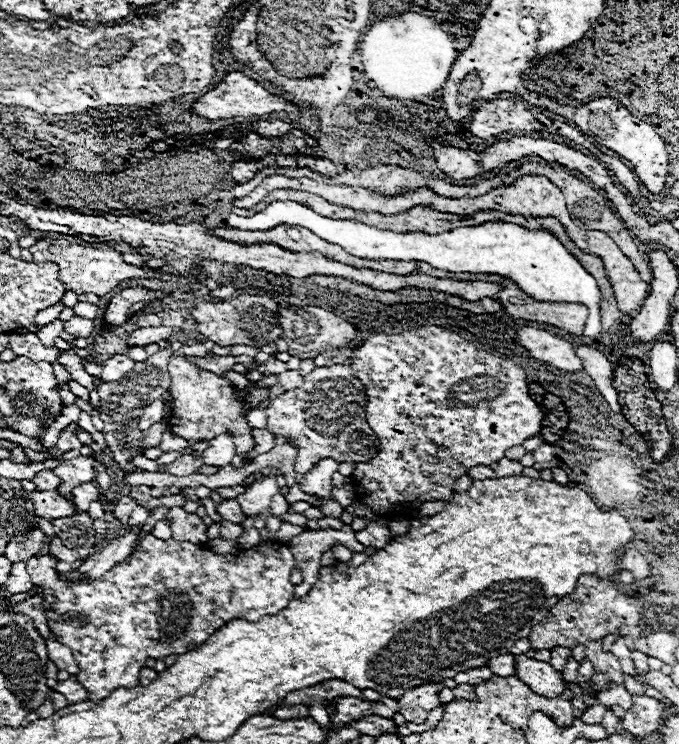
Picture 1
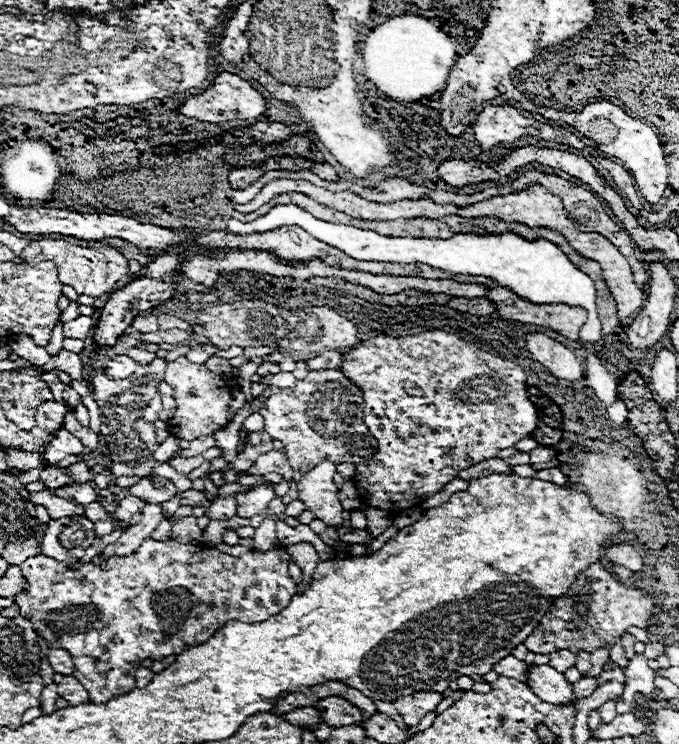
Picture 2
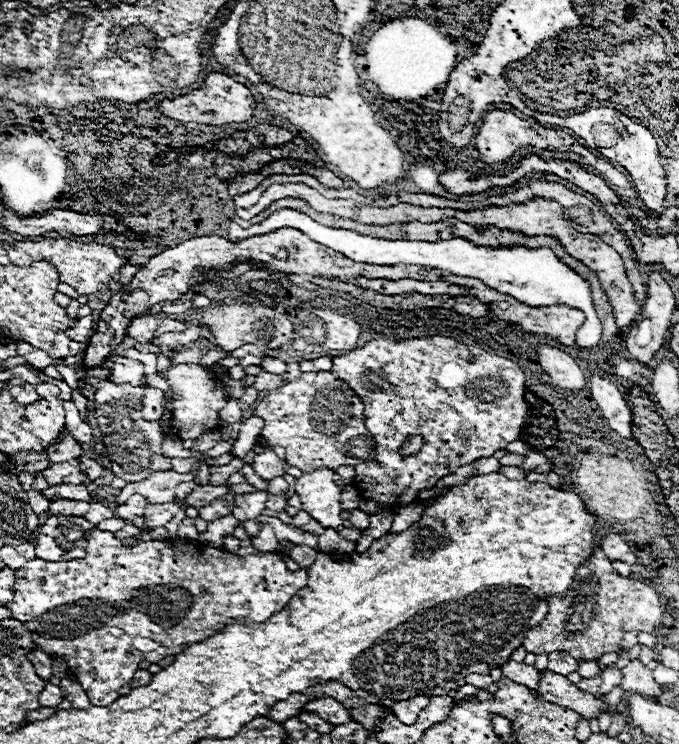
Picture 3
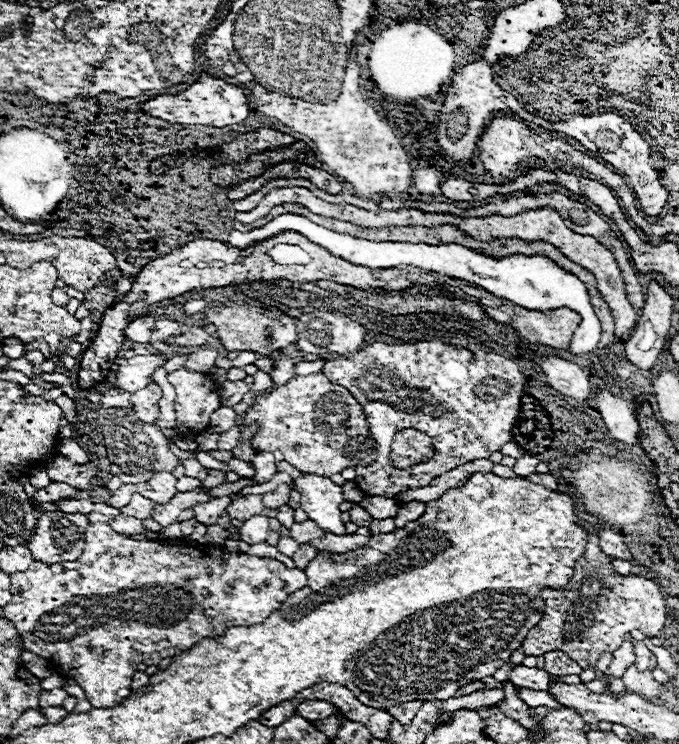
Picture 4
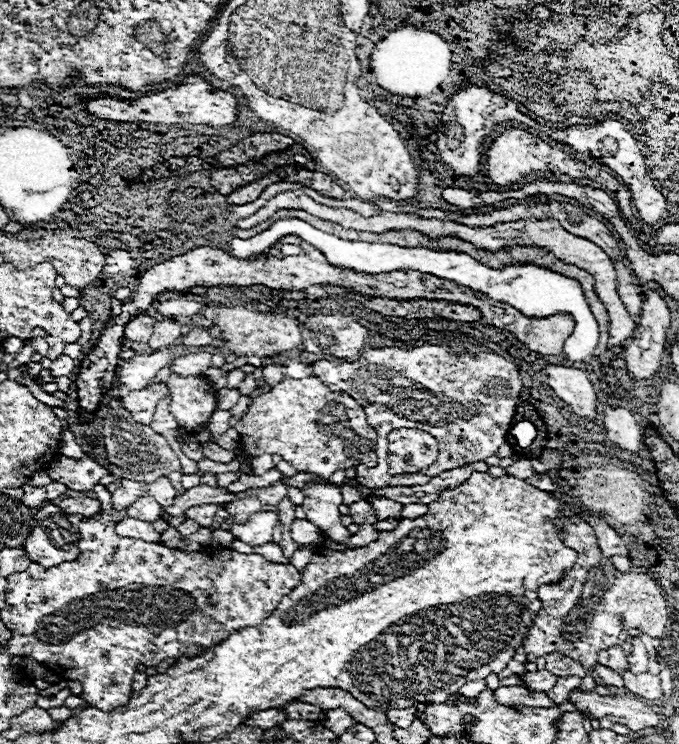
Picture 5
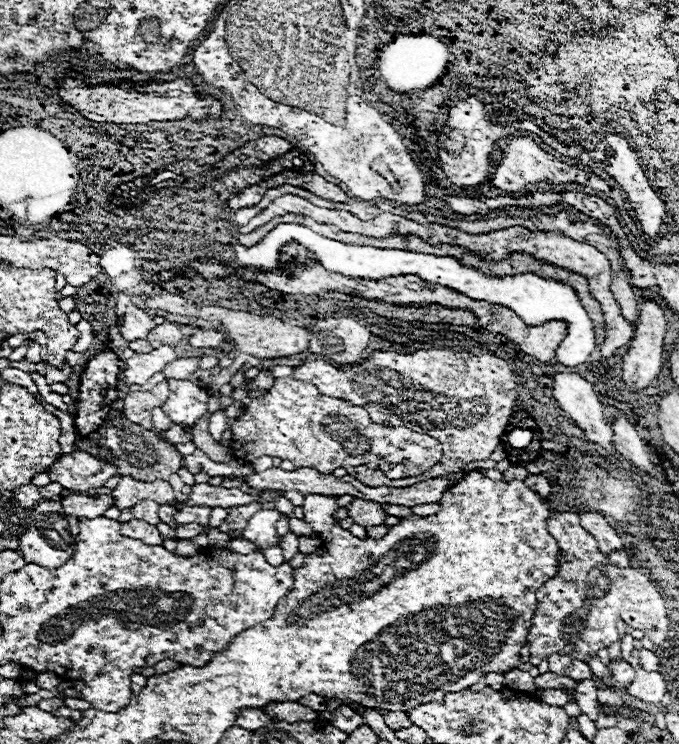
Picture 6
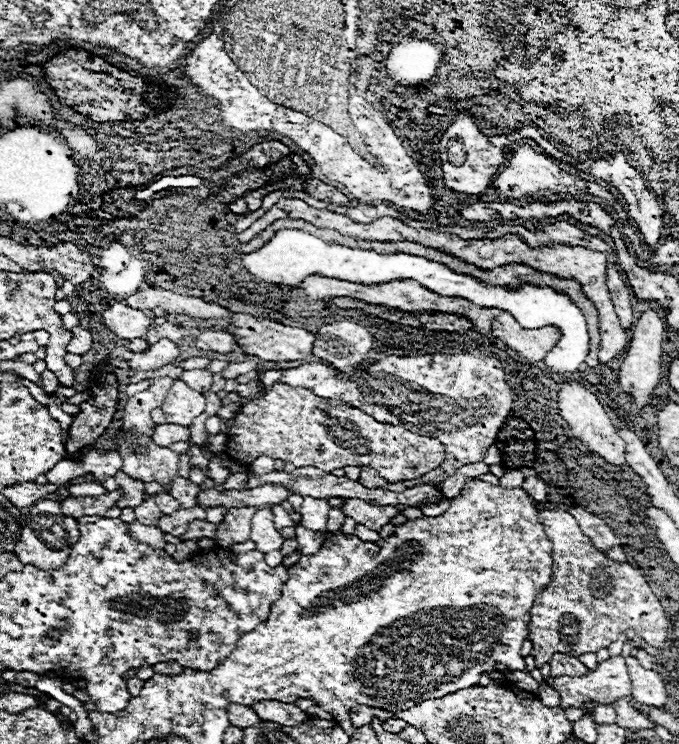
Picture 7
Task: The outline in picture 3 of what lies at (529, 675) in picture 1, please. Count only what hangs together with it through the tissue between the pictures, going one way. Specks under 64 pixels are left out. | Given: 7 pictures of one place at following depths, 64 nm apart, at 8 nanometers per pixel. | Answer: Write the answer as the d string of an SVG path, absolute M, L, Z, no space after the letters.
M548 668L540 672L540 682L538 682L538 694L552 704L572 708L578 714L590 718L598 718L598 712L604 704L604 698L596 700L592 694L584 694L572 684L566 676L560 676L556 672L550 672Z

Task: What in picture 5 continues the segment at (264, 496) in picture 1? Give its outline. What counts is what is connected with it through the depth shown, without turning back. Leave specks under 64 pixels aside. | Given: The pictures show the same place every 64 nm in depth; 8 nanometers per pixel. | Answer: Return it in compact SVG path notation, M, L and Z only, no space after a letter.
M248 496L242 500L234 500L226 506L228 510L228 518L236 524L244 524L252 514L262 512L262 502L256 496Z

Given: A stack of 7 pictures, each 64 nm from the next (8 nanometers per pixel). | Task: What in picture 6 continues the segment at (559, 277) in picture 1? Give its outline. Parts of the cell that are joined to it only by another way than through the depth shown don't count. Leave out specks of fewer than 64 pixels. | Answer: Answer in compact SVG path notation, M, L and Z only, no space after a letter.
M278 224L272 232L268 232L258 244L254 246L242 246L240 242L234 244L234 254L240 264L250 264L254 268L276 268L280 244L284 240L300 240L306 248L312 248L316 252L316 260L324 264L330 272L340 272L344 276L352 278L368 278L368 280L380 280L384 276L400 276L400 274L418 274L422 280L432 280L436 284L444 284L448 288L456 288L464 292L466 296L472 296L474 300L488 300L496 304L504 304L512 308L526 324L544 324L548 320L564 320L568 324L568 336L560 342L560 348L556 350L556 364L562 366L578 366L586 362L596 346L596 334L594 324L590 316L586 314L576 290L570 284L536 276L534 272L524 274L512 274L512 276L486 276L484 272L460 264L456 258L450 256L434 256L434 254L420 254L420 252L408 252L408 250L396 250L396 248L376 248L376 246L356 246L356 244L344 244L332 238L324 238L322 234L316 234L314 230L302 226L302 224Z

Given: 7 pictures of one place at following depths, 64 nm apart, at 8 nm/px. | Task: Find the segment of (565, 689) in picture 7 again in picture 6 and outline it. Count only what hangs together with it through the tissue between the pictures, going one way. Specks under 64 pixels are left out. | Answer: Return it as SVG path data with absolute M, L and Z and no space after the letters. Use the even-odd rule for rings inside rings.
M622 660L622 662L610 662L608 668L612 670L614 678L612 678L610 682L602 682L602 686L606 686L606 688L616 688L616 690L624 690L624 688L628 686L628 680L632 680L632 676L634 676L632 666ZM544 672L544 674L536 676L534 682L536 682L536 688L542 688L542 690L548 690L548 688L572 688L574 686L572 678L556 676L552 672Z

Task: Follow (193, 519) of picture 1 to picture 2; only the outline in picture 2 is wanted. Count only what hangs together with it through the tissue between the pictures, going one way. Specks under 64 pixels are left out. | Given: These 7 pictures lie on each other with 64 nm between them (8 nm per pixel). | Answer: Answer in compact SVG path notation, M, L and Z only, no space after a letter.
M184 516L172 524L172 538L176 538L178 542L198 544L202 538L202 528L198 526L194 516Z

